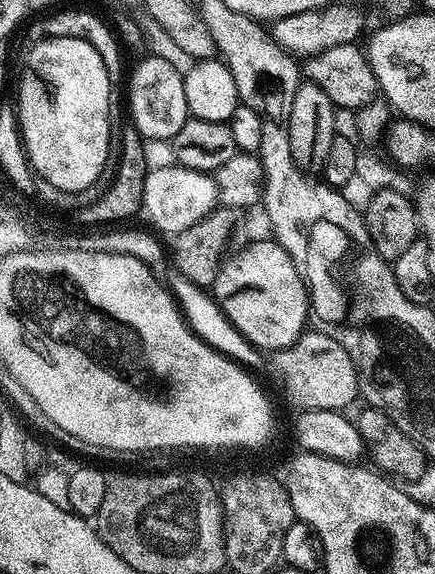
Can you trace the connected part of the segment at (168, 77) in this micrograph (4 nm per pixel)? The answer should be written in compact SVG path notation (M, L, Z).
M146 56L137 63L134 71L129 71L128 82L130 78L130 110L128 106L128 118L134 127L142 133L143 139L155 138L165 142L173 140L176 132L184 128L187 118L191 117L188 108L188 100L184 100L184 74L180 69L177 70L166 58L152 58Z

